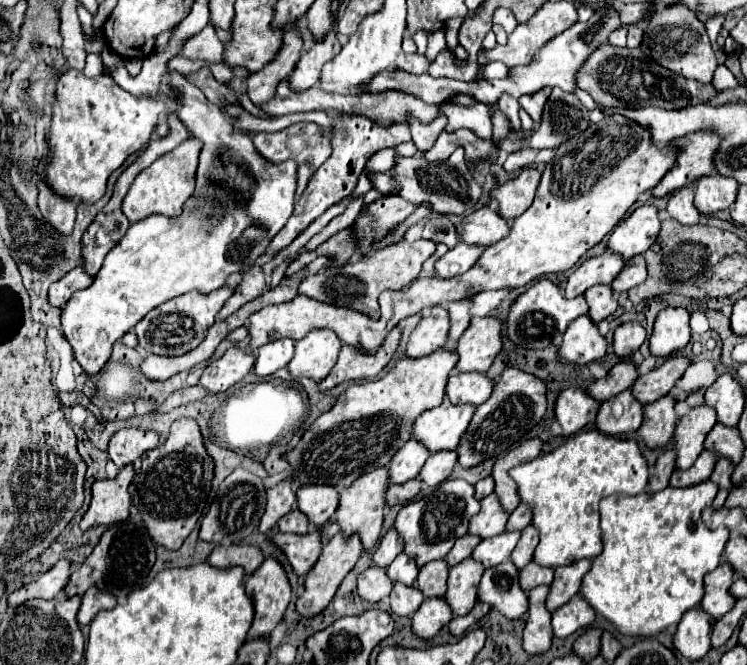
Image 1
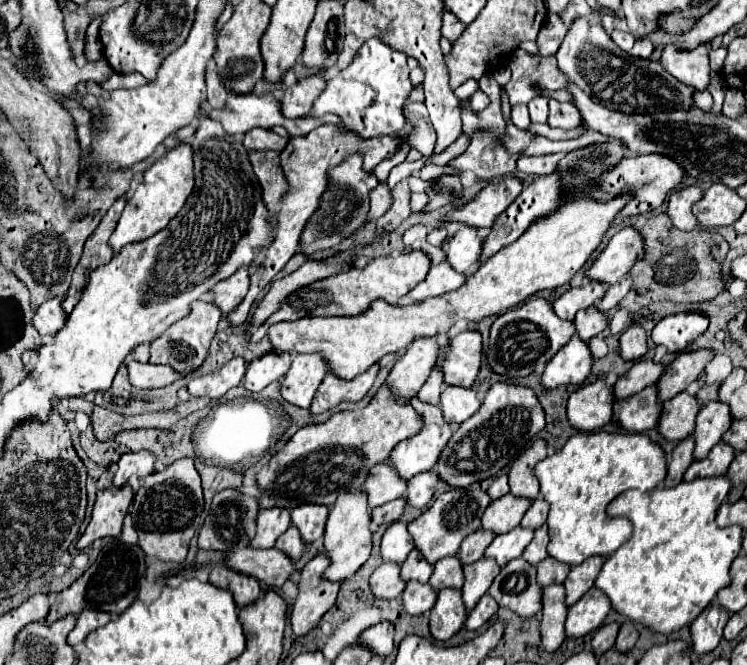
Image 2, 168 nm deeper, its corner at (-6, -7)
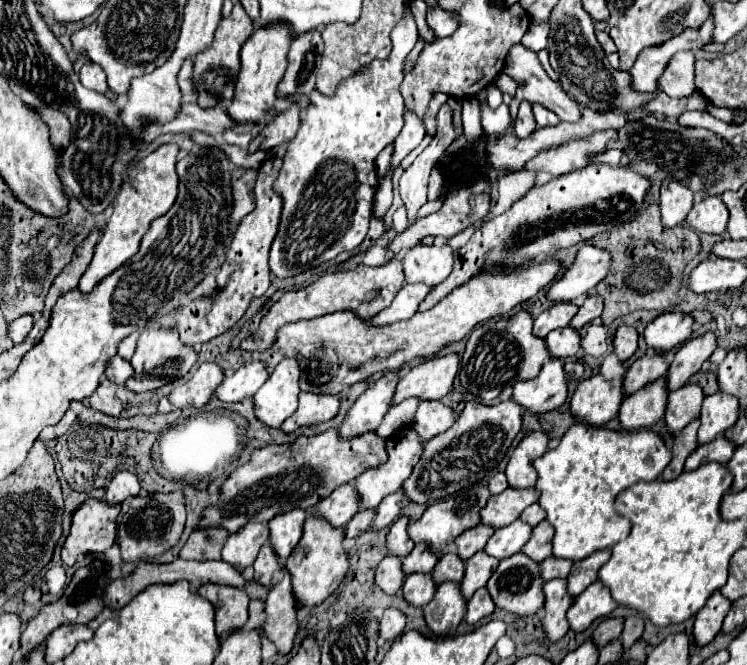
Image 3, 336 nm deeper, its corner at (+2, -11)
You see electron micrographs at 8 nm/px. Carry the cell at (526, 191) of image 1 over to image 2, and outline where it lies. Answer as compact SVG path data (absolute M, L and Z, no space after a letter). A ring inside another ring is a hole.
M508 176L500 182L488 182L472 202L460 210L448 212L444 220L462 222L474 228L492 228L494 220L516 200L522 190L524 182L516 176Z

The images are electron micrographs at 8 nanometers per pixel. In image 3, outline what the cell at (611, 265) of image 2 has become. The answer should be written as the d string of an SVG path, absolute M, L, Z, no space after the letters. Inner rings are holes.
M584 244L572 262L572 266L562 274L560 280L552 282L546 290L546 298L550 302L568 302L572 298L586 296L606 274L608 274L610 258L602 248Z

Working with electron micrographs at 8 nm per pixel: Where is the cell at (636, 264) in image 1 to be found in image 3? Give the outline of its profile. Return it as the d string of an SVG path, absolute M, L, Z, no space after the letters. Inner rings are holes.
M588 296L584 300L584 304L580 306L580 310L576 312L576 316L572 318L570 326L574 330L582 330L586 324L596 320L600 314L602 314L602 300L600 300L600 296Z

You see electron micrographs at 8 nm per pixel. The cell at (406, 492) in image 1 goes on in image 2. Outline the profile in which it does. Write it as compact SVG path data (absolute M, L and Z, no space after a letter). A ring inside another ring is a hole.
M398 498L398 500L392 500L388 504L382 504L378 508L372 510L372 522L374 524L392 524L396 520L400 520L400 516L404 514L406 510L406 500L404 498Z

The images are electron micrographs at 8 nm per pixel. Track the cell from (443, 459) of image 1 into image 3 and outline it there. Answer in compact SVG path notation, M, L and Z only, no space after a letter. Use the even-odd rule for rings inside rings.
M394 492L388 494L376 508L376 518L370 524L370 530L382 530L386 526L390 526L398 516L400 516L400 502L404 502L404 494L402 492Z

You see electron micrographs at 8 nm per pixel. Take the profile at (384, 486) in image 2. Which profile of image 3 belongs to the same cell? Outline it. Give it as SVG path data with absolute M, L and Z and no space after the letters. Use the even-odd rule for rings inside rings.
M342 484L332 492L332 496L320 500L320 504L312 506L310 514L324 518L332 528L344 528L350 516L356 514L356 492L352 492L352 484Z

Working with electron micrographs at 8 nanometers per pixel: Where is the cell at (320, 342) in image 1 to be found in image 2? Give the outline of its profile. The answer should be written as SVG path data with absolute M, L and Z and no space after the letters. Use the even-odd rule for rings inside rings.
M318 352L296 354L290 370L282 378L282 398L300 406L310 408L312 398L328 372L328 362Z

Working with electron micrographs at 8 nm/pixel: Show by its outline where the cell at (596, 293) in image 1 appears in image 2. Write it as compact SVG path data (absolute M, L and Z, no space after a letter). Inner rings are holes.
M590 306L590 308L584 308L576 314L574 318L576 322L576 330L578 330L578 336L588 342L590 338L602 334L608 330L608 316L606 312L600 312L596 306Z

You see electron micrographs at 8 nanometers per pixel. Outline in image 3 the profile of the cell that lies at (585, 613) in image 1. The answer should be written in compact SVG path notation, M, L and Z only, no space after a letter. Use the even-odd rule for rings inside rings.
M596 580L576 598L572 608L568 610L570 628L576 632L584 632L594 620L608 616L616 606L618 604L610 596L610 590L600 584L600 580Z

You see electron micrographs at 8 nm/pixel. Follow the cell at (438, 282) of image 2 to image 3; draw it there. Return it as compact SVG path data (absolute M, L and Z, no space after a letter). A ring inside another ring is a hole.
M404 284L396 294L394 302L370 320L370 326L388 326L400 320L408 320L428 292L430 288L424 284Z

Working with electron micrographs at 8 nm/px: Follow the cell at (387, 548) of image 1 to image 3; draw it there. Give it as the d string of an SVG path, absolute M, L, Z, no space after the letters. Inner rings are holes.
M400 516L400 518L390 526L390 532L388 532L388 538L386 538L386 540L388 540L388 550L390 550L390 554L400 556L400 558L408 556L408 554L412 552L412 548L414 548L412 538L408 536L408 522L410 522L408 516Z

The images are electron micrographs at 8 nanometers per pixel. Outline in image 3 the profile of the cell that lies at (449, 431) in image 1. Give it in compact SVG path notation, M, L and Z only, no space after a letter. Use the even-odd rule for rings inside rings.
M406 428L406 430L400 430L398 434L394 434L394 436L390 436L386 440L386 452L388 452L388 462L386 464L382 464L380 468L366 470L362 476L358 476L354 480L354 488L358 492L358 498L360 498L360 506L362 508L376 508L376 504L384 496L388 496L388 494L396 492L398 488L402 488L404 480L412 474L412 468L420 460L422 444L420 444L420 440L416 440L416 434L410 428Z

